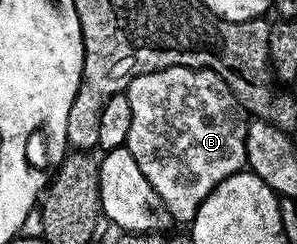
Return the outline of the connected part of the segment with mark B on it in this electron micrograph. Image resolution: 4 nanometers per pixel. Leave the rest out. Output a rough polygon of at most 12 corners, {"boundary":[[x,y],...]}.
{"boundary":[[210,69],[129,84],[135,155],[174,222],[246,168],[250,114]]}

